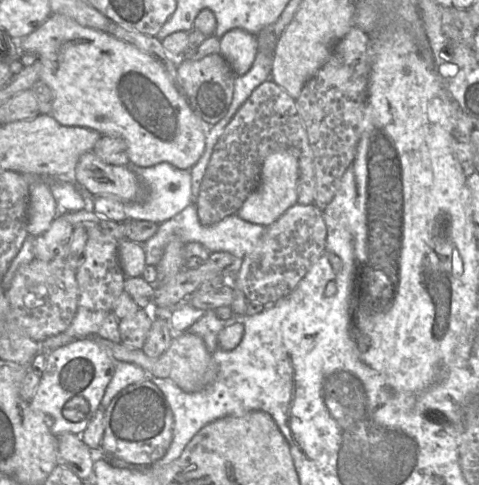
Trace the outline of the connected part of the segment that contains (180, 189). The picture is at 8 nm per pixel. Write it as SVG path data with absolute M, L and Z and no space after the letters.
M168 162L151 167L130 165L138 176L143 194L138 201L123 202L127 219L152 221L158 225L181 213L191 204L191 171L174 167Z

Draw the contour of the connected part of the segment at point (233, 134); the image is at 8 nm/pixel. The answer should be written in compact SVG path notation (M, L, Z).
M269 79L259 85L235 113L214 146L196 201L202 225L213 225L236 214L246 198L257 188L264 159L271 153L286 151L298 160L297 204L314 203L315 174L313 152L296 100Z

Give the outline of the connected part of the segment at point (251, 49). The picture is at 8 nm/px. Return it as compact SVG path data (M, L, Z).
M232 29L220 39L220 54L237 76L251 69L258 52L257 36L243 29Z

